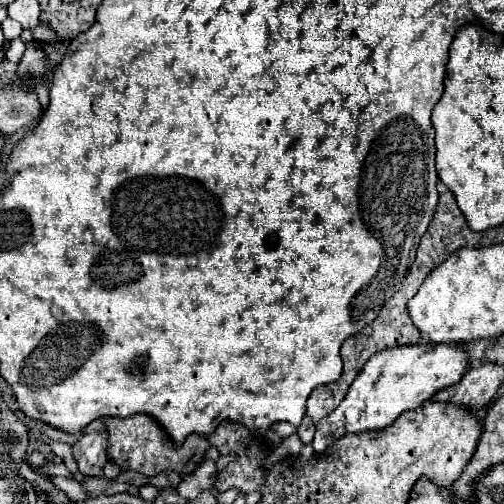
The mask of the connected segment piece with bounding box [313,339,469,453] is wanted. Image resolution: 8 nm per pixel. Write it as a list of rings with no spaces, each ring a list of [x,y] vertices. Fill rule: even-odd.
[[[425,339],[415,345],[389,347],[387,351],[379,351],[379,355],[373,355],[355,377],[343,403],[317,423],[313,449],[321,453],[347,433],[363,433],[389,427],[403,411],[417,409],[437,391],[459,383],[459,377],[467,373],[467,365],[469,355],[463,347],[431,343]]]

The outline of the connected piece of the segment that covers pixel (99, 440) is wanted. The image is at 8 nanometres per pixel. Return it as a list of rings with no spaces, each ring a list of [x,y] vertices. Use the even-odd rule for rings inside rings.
[[[105,431],[85,433],[73,445],[75,461],[79,465],[79,471],[85,477],[101,477],[103,475],[103,467],[107,463],[107,445],[109,445],[109,435]]]

